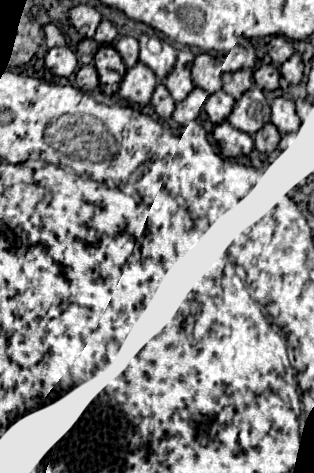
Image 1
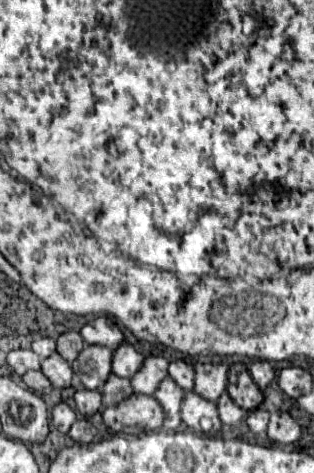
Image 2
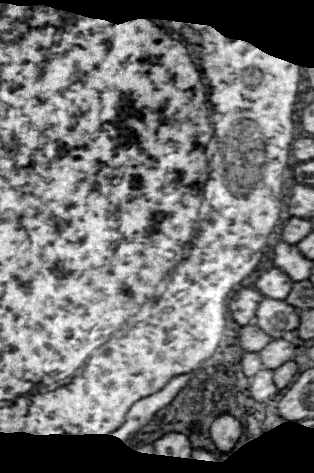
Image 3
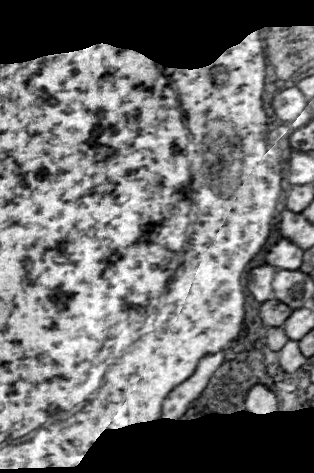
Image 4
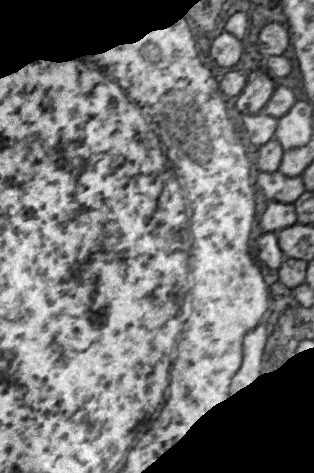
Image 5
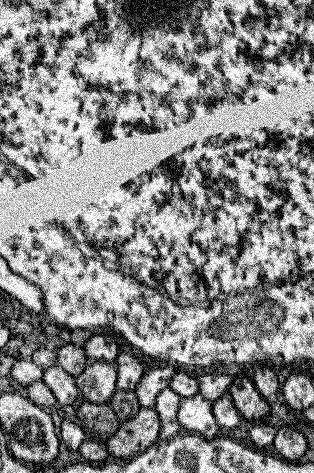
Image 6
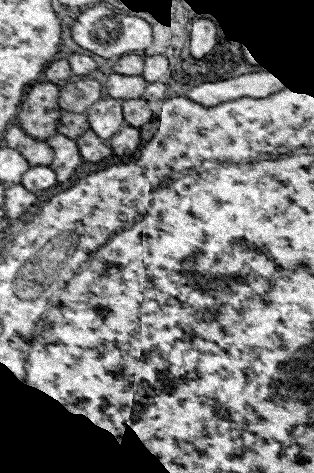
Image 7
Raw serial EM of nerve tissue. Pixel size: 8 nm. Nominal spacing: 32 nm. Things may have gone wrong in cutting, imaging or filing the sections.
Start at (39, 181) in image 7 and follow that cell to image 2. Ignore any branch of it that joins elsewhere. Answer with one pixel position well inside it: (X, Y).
(181, 373)

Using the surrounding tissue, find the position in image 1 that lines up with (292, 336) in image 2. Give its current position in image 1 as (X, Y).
(48, 104)

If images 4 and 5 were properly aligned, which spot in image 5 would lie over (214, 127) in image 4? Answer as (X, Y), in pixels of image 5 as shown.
(167, 100)

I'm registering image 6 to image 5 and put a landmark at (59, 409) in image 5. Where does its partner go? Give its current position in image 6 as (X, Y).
(41, 63)

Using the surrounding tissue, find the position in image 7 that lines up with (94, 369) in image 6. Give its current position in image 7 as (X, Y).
(115, 123)

